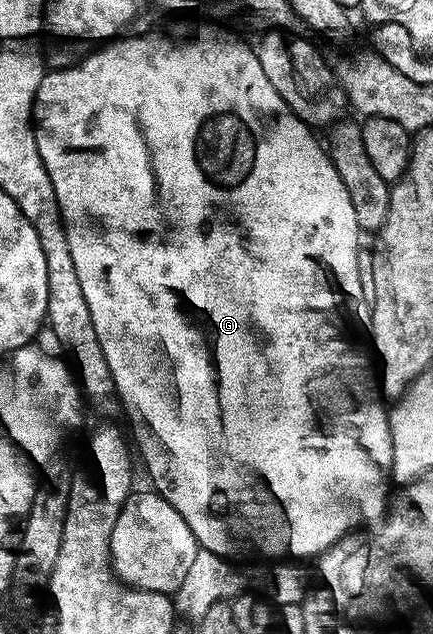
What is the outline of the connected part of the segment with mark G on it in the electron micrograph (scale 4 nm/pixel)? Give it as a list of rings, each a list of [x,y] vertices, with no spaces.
[[[199,26],[184,38],[166,38],[163,34],[128,33],[92,49],[87,57],[80,58],[74,66],[55,68],[44,73],[41,88],[35,97],[37,148],[49,172],[49,180],[53,180],[53,192],[57,192],[57,204],[63,217],[65,236],[69,240],[69,253],[73,256],[73,265],[77,267],[77,277],[81,283],[81,293],[85,295],[85,304],[89,304],[89,316],[93,316],[93,329],[97,332],[97,340],[101,340],[101,352],[105,352],[105,364],[109,364],[118,401],[127,409],[127,418],[131,421],[131,430],[135,433],[136,440],[139,441],[139,450],[143,453],[143,462],[147,465],[147,474],[152,482],[150,485],[155,493],[169,500],[169,504],[173,504],[177,512],[181,512],[185,524],[189,524],[196,542],[202,549],[217,553],[226,560],[238,559],[238,554],[256,554],[259,557],[256,559],[259,560],[307,560],[303,558],[311,557],[314,559],[324,554],[333,543],[344,538],[346,534],[378,522],[389,509],[387,482],[389,483],[391,478],[393,464],[393,436],[389,432],[387,419],[389,410],[381,397],[381,390],[373,373],[373,354],[369,349],[371,307],[365,302],[364,293],[361,292],[361,276],[357,273],[361,231],[357,224],[357,216],[353,213],[353,200],[349,200],[349,191],[345,189],[341,176],[337,176],[337,168],[331,163],[331,156],[327,153],[324,143],[320,139],[319,142],[315,139],[316,131],[306,122],[302,122],[291,111],[289,104],[285,104],[285,100],[281,100],[277,88],[273,88],[269,81],[269,76],[265,76],[265,68],[261,68],[258,53],[252,47],[250,50],[241,39],[234,38],[233,35],[218,30],[223,28],[215,26]]]

